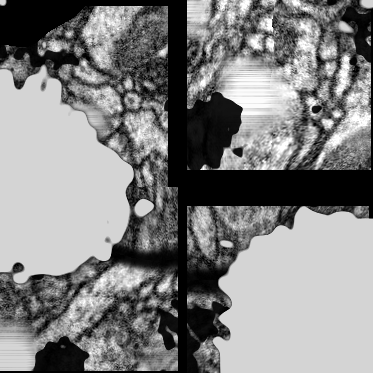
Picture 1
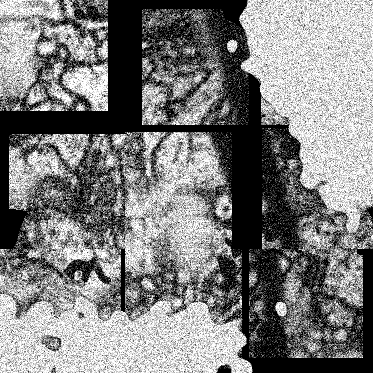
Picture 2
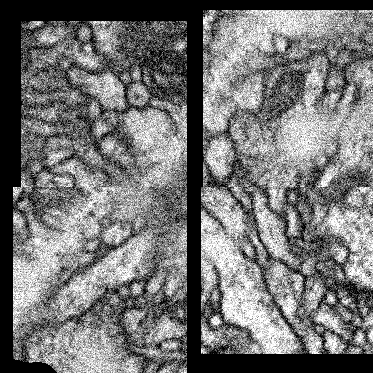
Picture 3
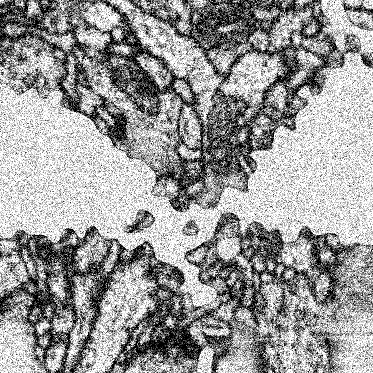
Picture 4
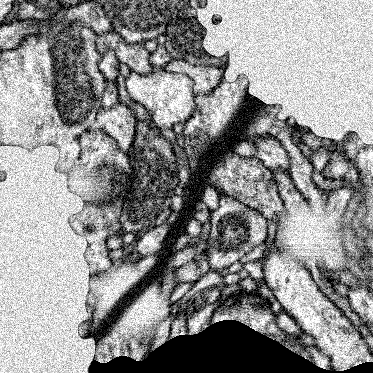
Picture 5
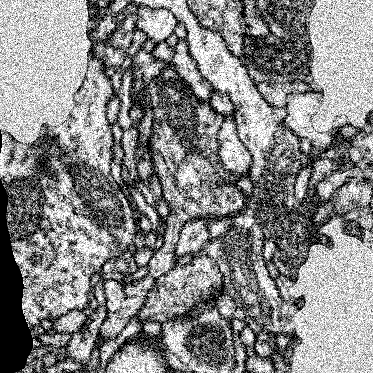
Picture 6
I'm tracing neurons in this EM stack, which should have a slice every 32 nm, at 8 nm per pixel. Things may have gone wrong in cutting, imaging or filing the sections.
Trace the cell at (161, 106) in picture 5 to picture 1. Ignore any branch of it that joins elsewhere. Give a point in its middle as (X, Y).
(145, 130)

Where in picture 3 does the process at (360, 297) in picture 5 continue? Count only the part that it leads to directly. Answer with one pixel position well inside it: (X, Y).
(334, 345)

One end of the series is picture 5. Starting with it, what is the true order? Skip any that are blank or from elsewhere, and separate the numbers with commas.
5, 6, 2, 4, 3, 1

